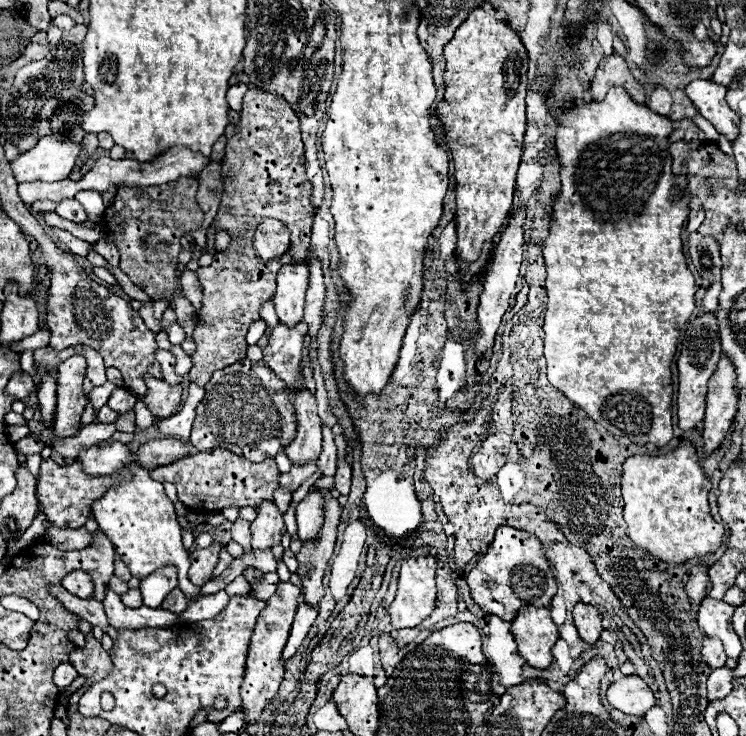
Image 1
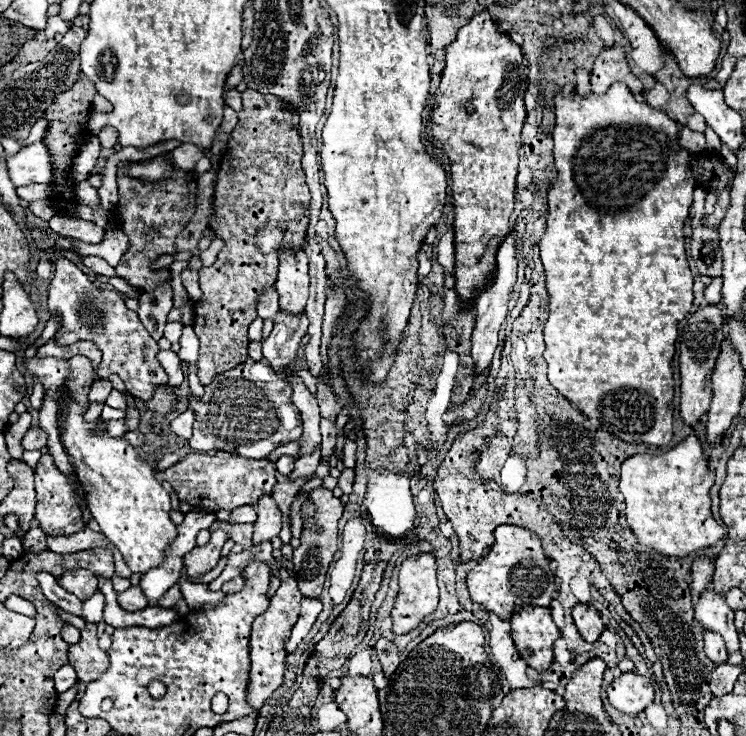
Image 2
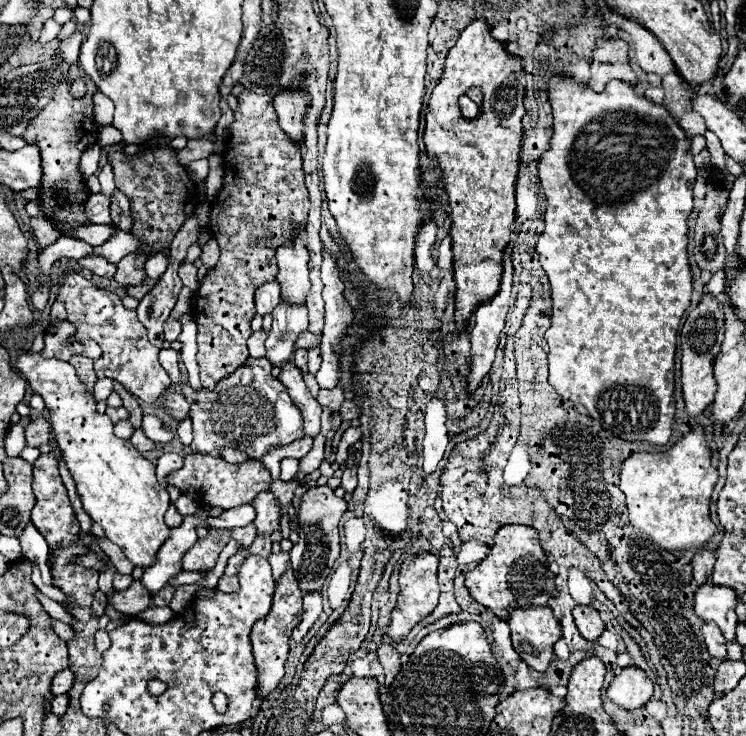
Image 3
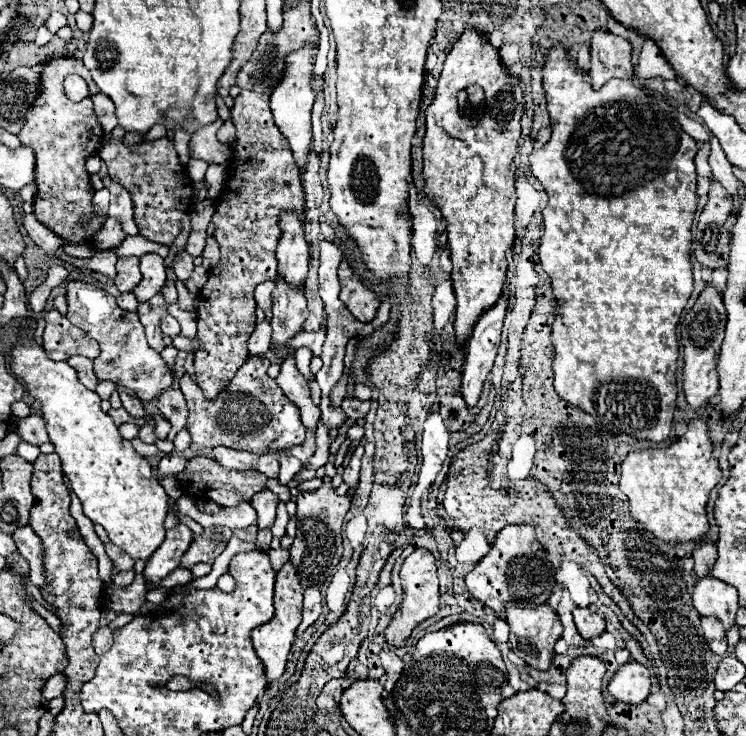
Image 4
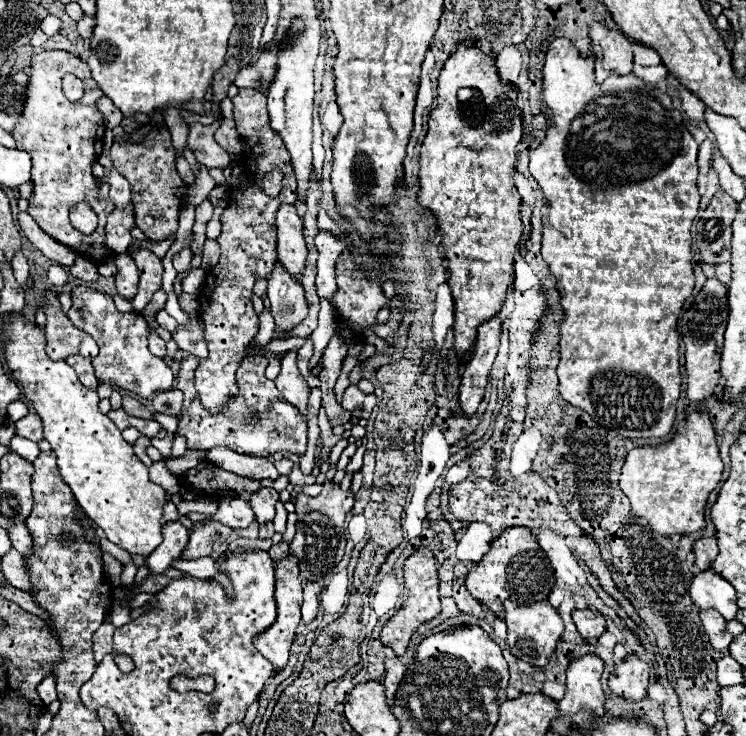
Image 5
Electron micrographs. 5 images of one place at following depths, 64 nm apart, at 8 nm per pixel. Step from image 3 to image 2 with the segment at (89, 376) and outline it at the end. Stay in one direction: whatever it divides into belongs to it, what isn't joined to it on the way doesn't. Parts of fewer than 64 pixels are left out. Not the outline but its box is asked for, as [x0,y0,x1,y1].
[68,356,94,402]

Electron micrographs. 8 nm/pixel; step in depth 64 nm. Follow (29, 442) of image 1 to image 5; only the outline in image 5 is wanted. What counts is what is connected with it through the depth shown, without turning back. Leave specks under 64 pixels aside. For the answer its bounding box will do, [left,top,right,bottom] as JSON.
[16,414,44,442]

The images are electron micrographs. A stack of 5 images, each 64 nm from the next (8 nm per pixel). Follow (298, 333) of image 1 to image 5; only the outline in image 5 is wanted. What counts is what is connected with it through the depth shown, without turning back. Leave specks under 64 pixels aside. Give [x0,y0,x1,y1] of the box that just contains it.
[268,264,308,330]

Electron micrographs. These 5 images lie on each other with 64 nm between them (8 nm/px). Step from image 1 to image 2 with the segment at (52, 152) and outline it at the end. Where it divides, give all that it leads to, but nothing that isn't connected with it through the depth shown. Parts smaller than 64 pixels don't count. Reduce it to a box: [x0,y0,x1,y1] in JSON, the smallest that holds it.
[4,142,54,188]

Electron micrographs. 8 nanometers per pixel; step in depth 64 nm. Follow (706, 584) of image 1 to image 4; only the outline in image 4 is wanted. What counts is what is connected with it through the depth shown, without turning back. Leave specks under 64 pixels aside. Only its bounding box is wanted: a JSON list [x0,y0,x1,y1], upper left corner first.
[692,542,718,578]

